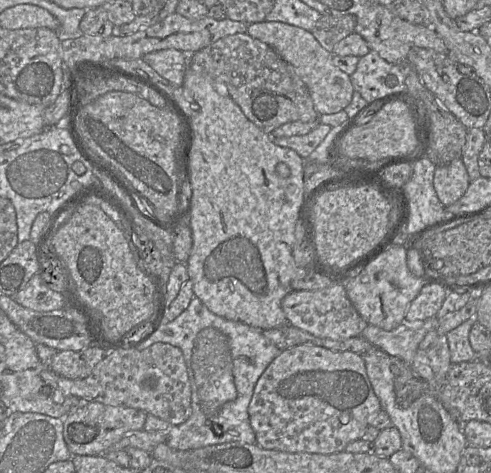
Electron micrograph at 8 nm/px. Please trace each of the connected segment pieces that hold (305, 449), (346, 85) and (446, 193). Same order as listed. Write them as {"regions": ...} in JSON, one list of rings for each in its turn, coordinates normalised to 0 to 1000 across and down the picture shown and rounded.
{"regions":[[[[605,729],[576,740],[542,778],[517,820],[505,873],[521,920],[521,937],[536,949],[587,958],[680,960],[733,928],[752,888],[776,867],[747,793],[739,755],[713,742],[676,742],[642,729]]],[[[576,47],[507,51],[501,70],[552,99],[589,133],[623,180],[648,243],[680,241],[701,233],[717,214],[721,186],[713,161],[678,135],[678,112],[668,110],[631,66]]],[[[939,334],[912,347],[890,349],[884,364],[884,397],[896,427],[916,436],[933,425],[957,391],[951,357]]]]}

